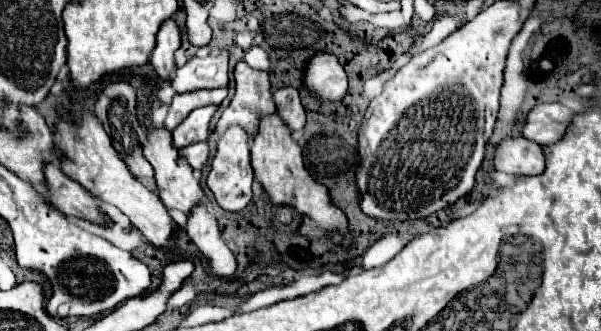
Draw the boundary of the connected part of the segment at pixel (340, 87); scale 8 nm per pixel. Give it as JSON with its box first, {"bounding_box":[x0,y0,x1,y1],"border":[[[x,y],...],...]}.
{"bounding_box":[303,50,347,102],"border":[[[319,50],[305,62],[303,86],[317,100],[335,102],[347,92],[347,74],[335,54]]]}

